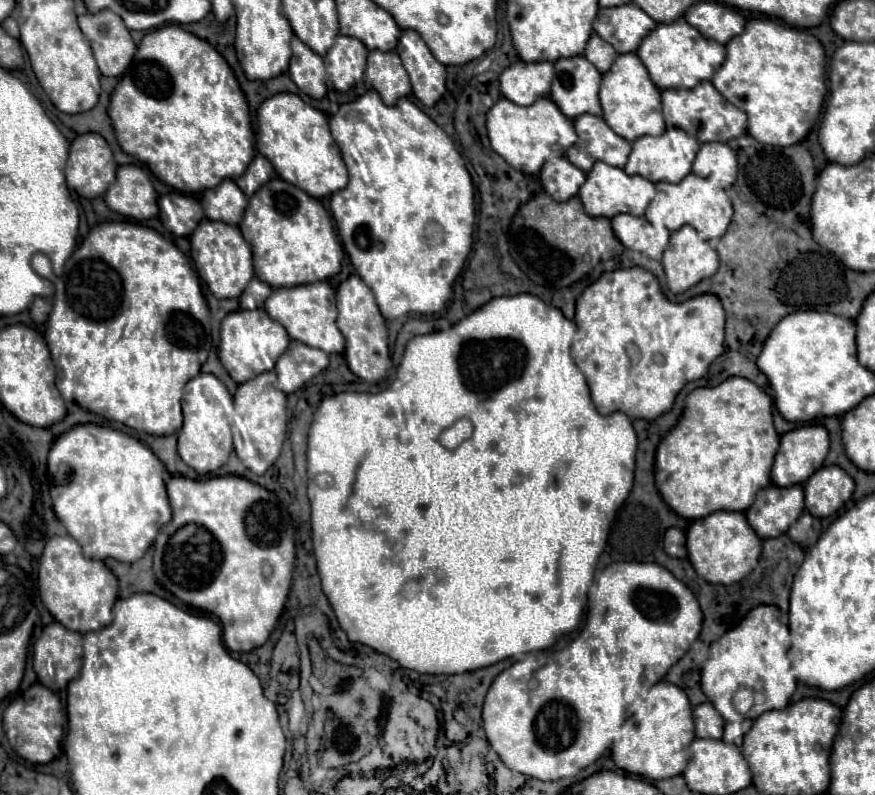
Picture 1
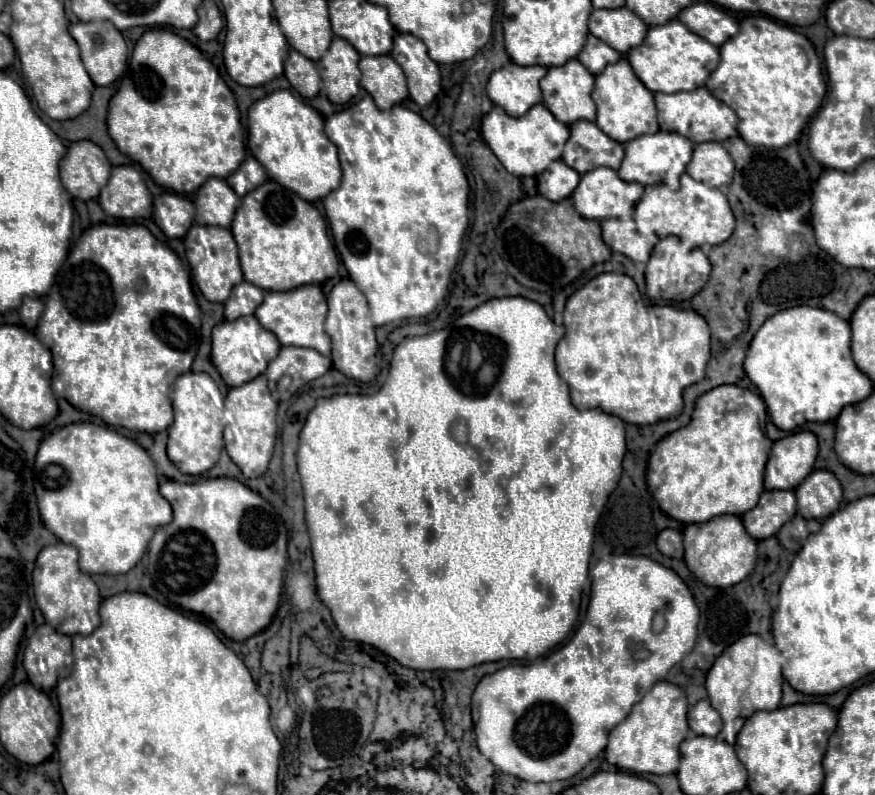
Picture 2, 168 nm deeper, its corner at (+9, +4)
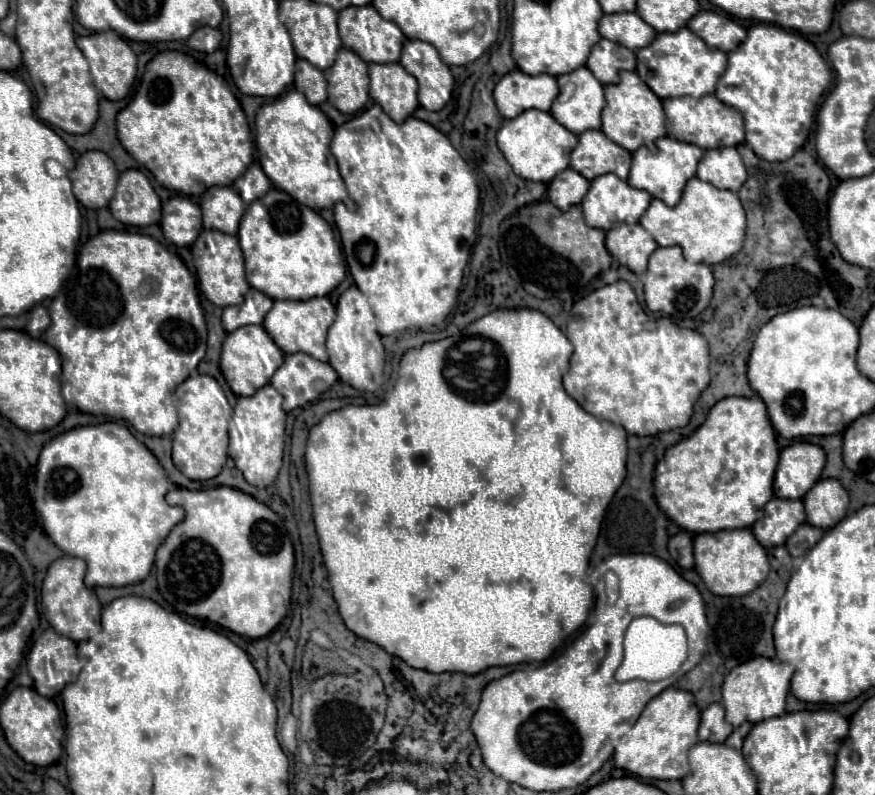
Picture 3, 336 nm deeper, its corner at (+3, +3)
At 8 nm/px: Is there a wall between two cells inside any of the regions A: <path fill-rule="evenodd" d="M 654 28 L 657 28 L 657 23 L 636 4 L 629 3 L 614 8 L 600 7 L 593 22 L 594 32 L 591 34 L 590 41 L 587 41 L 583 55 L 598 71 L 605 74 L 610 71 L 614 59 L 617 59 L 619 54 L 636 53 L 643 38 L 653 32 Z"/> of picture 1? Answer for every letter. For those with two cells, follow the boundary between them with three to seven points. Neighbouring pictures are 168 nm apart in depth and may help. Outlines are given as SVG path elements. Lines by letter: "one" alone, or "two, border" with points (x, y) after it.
A: two, border (594, 32), (607, 42), (619, 53)

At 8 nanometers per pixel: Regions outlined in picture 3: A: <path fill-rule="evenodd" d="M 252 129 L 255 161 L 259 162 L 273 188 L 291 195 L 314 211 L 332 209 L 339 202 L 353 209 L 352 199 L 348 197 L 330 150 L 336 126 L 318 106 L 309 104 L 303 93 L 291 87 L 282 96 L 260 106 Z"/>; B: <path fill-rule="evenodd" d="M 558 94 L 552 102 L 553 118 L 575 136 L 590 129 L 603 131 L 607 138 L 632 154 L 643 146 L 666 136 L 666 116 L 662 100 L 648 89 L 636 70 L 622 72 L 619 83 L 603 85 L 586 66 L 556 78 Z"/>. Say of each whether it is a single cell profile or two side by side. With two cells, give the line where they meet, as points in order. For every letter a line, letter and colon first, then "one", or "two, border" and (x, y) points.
A: one
B: two, border (604, 85), (604, 104), (601, 112), (600, 130)

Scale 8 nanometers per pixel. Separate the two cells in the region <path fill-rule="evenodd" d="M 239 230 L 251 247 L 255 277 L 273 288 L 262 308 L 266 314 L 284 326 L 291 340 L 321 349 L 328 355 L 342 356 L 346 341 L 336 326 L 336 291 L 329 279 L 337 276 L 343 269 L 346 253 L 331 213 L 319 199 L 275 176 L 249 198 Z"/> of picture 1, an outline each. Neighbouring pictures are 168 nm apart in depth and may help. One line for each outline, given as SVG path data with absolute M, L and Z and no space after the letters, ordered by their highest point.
M280 177L267 181L249 198L239 230L251 247L255 277L270 288L329 281L343 269L345 248L331 213L319 199Z
M329 281L273 289L262 309L284 326L291 340L321 349L328 355L343 355L346 341L336 326L336 291Z

